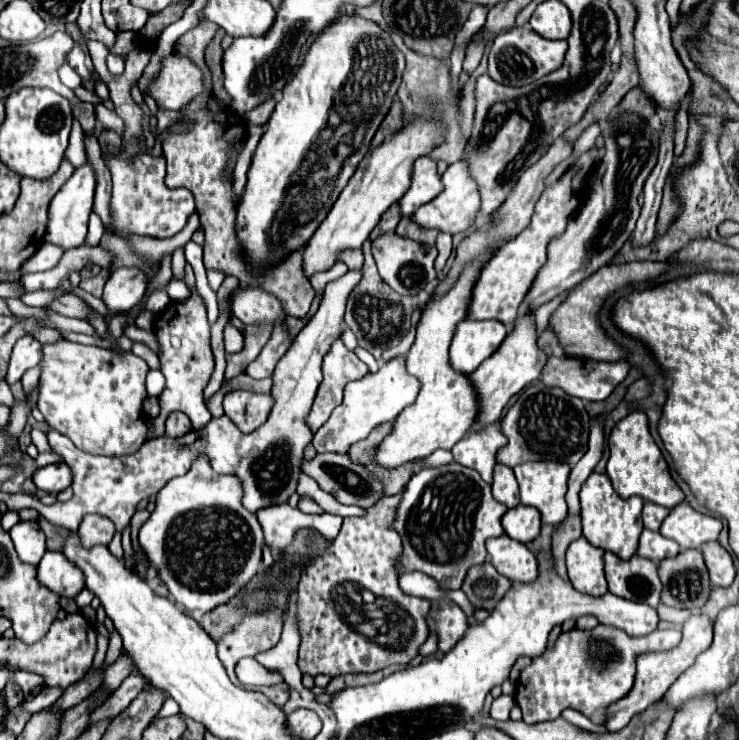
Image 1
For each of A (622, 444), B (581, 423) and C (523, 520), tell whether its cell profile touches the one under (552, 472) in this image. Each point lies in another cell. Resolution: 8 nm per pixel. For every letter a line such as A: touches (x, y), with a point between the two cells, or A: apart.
A: apart
B: touches (543, 460)
C: touches (536, 508)

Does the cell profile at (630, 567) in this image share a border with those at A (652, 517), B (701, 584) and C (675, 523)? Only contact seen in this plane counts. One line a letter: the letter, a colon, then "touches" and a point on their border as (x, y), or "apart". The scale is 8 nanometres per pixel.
A: apart
B: touches (661, 582)
C: apart

